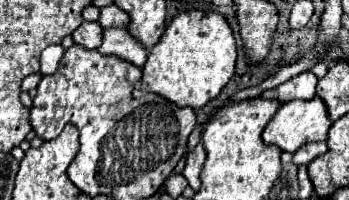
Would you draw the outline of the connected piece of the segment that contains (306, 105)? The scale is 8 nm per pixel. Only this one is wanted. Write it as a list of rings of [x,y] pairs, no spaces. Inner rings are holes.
[[[320,97],[282,103],[262,131],[262,139],[266,145],[280,147],[280,151],[296,153],[310,141],[324,141],[330,125],[332,121],[328,119],[328,111],[324,111],[324,101]]]

